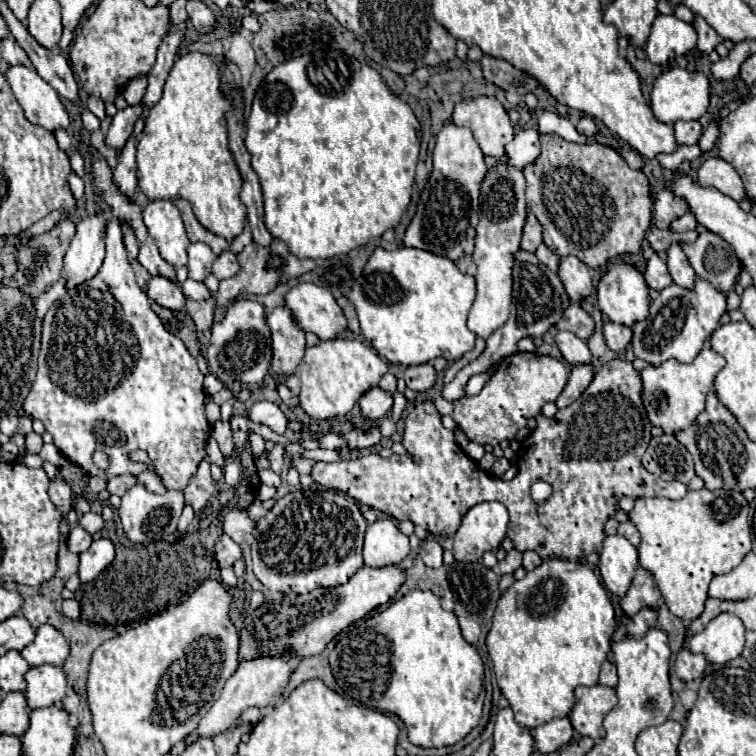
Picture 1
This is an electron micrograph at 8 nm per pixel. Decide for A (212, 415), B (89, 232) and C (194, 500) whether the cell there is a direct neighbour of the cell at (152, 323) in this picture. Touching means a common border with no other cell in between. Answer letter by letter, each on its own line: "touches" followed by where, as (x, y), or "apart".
A: touches (204, 407)
B: touches (103, 258)
C: touches (193, 475)

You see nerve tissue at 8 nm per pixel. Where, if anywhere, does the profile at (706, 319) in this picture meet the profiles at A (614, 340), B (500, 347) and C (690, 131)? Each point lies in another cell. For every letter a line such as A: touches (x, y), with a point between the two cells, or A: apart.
A: touches (631, 336)
B: apart
C: apart

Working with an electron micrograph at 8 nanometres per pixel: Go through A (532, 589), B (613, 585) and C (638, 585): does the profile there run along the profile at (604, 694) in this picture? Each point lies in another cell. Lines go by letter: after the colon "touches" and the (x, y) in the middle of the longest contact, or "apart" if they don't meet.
A: touches (576, 695)
B: apart
C: apart

